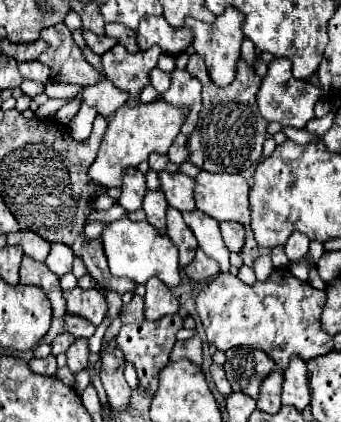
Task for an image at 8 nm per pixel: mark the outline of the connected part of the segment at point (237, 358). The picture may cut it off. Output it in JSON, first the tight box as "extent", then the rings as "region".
{"extent":[224,347,274,399],"region":[[[234,347],[226,351],[224,371],[236,393],[246,393],[258,399],[258,389],[262,379],[274,371],[274,361],[268,353],[262,353],[252,347]]]}

